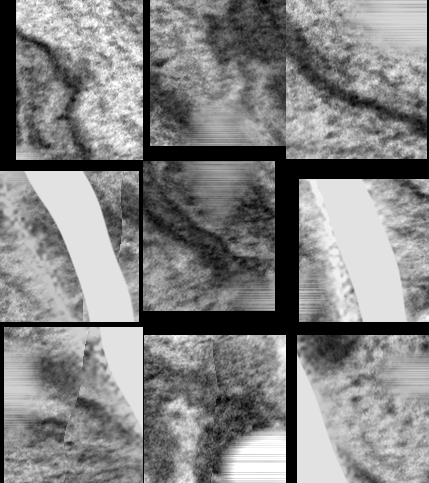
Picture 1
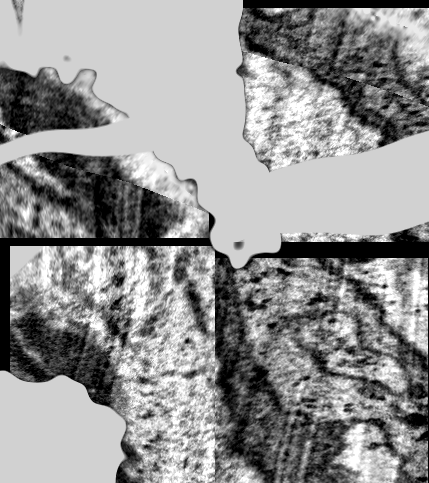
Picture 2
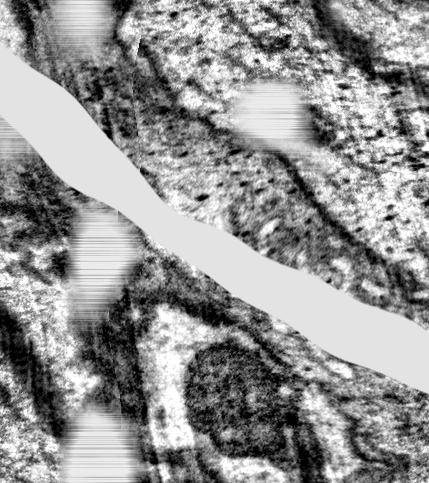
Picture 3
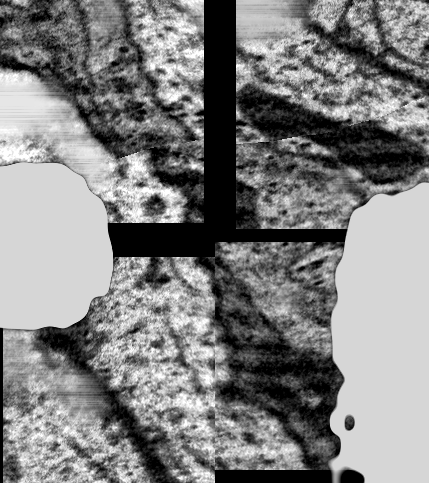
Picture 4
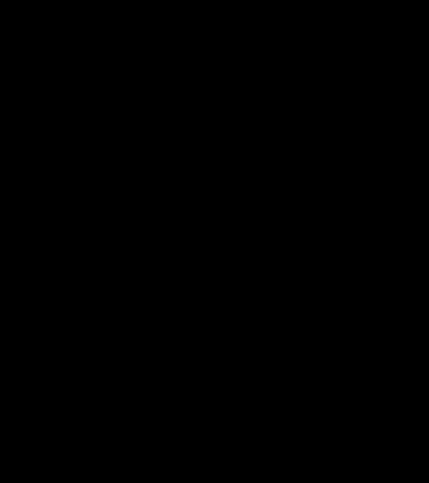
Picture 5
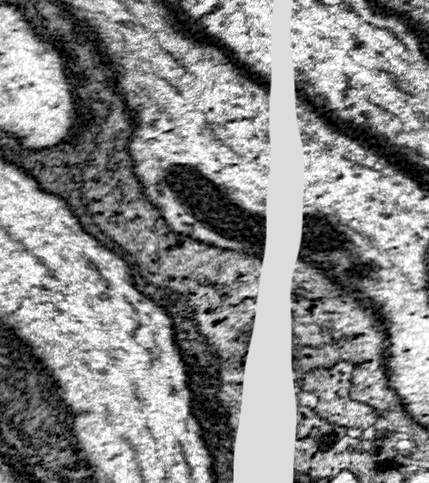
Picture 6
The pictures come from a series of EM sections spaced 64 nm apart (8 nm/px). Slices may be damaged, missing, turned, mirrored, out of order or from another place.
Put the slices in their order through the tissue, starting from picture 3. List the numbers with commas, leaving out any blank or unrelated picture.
3, 1, 4, 2, 6

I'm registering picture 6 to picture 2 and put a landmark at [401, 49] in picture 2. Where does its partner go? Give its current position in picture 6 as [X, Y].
[132, 168]

